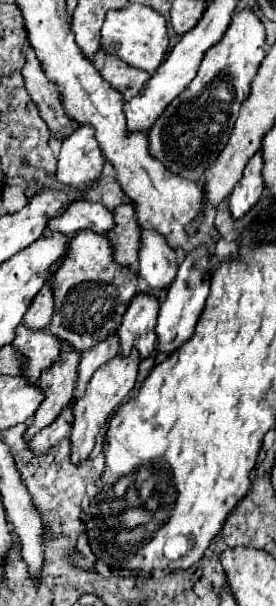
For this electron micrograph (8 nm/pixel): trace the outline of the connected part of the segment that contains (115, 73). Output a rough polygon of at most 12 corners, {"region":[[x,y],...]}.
{"region":[[106,56],[100,74],[126,102],[142,90],[148,72]]}

